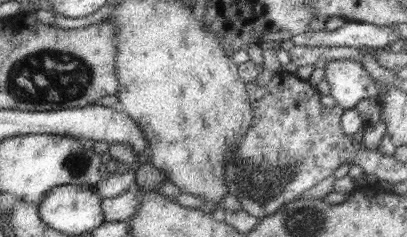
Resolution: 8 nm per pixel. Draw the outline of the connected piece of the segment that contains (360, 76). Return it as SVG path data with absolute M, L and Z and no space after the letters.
M337 59L324 67L324 78L330 85L330 93L337 105L345 111L356 108L362 99L377 97L386 89L376 83L358 60Z

